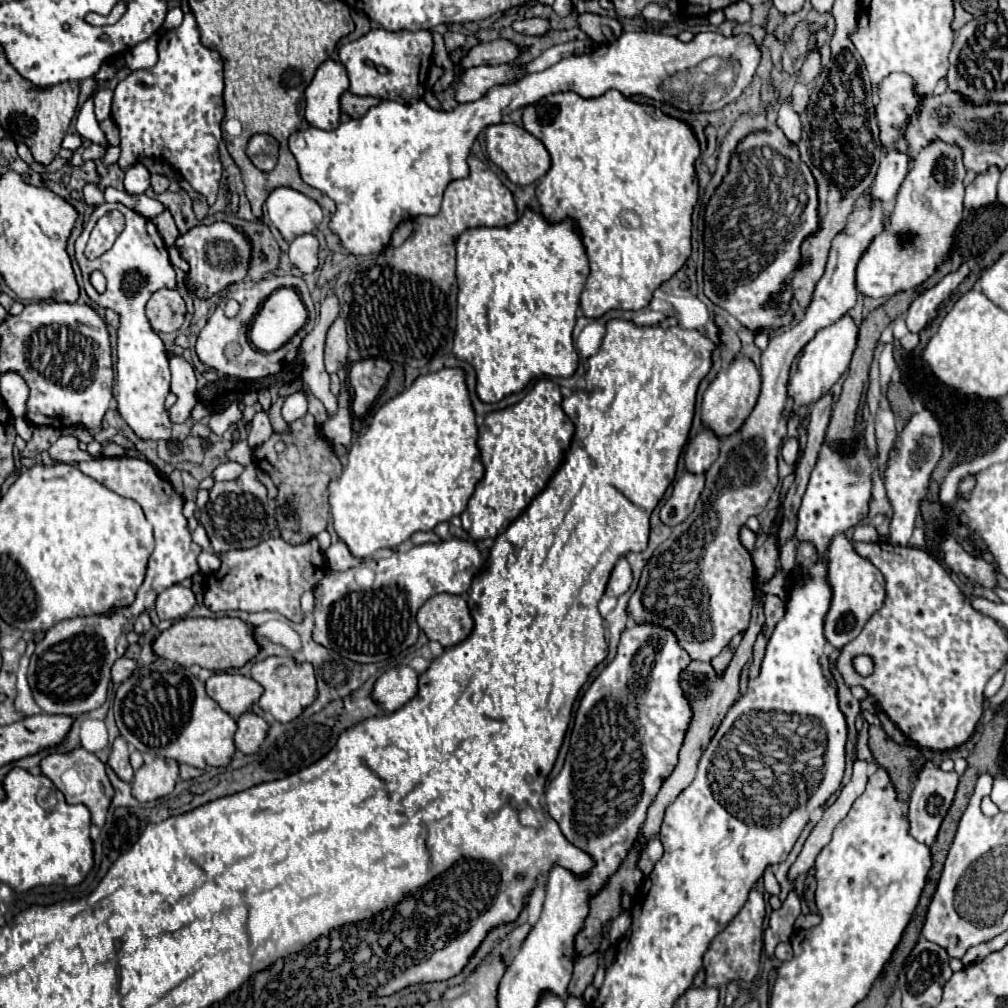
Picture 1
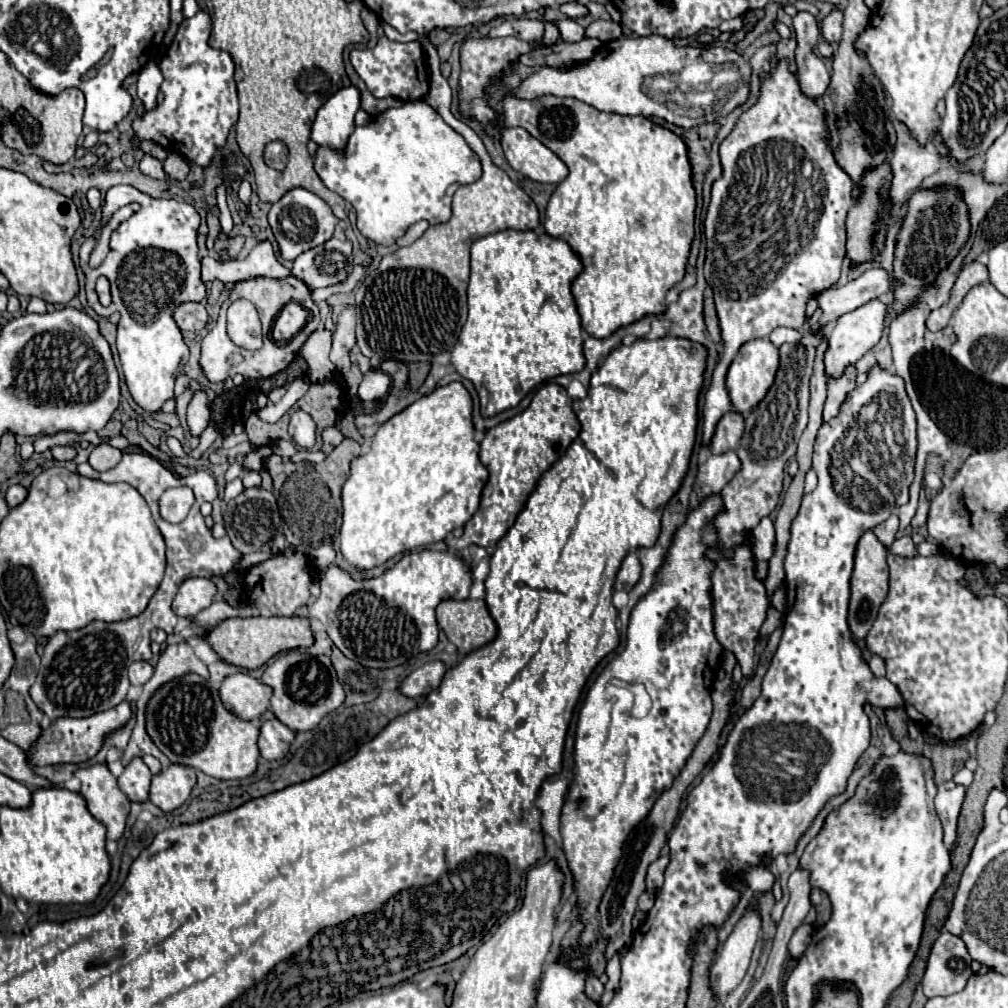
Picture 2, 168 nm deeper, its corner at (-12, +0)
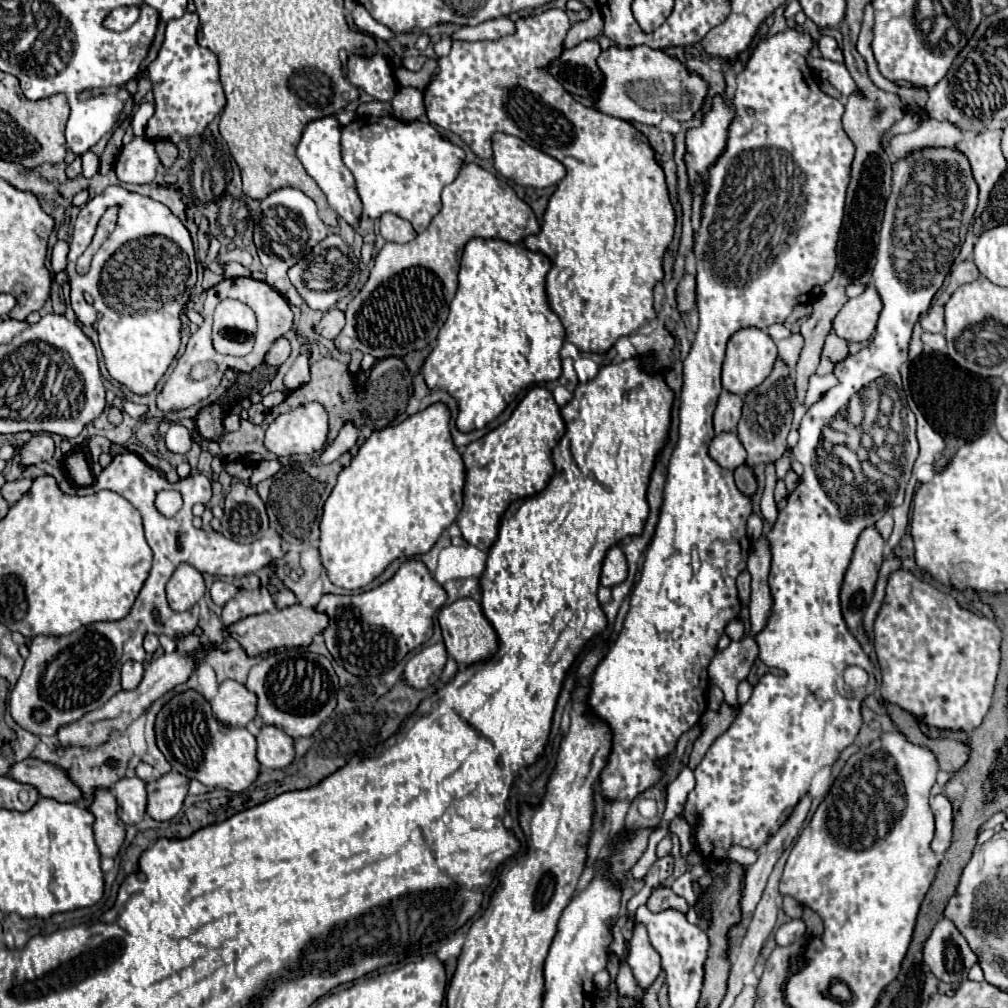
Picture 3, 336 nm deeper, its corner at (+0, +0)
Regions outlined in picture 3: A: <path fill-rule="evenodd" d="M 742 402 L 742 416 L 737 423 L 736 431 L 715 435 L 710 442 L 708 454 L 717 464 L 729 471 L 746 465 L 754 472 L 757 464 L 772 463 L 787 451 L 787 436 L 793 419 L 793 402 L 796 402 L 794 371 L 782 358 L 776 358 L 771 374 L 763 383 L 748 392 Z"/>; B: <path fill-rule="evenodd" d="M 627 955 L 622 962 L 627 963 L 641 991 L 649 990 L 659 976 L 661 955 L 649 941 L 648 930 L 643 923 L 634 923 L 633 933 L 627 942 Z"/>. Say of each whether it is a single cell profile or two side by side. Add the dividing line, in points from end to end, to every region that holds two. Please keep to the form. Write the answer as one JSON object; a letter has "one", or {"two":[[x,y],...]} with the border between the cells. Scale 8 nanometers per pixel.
{"A":{"two":[[736,431],[736,436],[746,452],[744,464]]},"B":"one"}

